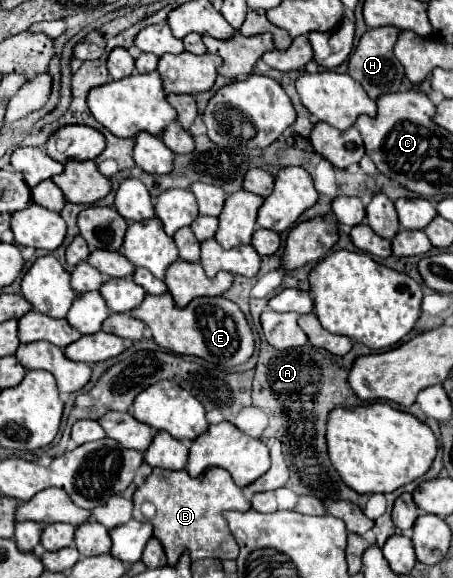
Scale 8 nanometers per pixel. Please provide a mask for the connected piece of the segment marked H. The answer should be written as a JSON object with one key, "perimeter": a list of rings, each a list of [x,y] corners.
{"perimeter":[[[393,26],[371,28],[361,36],[355,52],[349,58],[349,68],[347,68],[349,76],[353,80],[357,80],[365,88],[369,98],[373,98],[373,100],[377,96],[385,94],[385,92],[397,92],[399,86],[401,86],[401,80],[405,76],[405,70],[403,70],[401,62],[395,58],[395,52],[393,52],[397,36],[399,36],[399,30],[393,28]]]}

